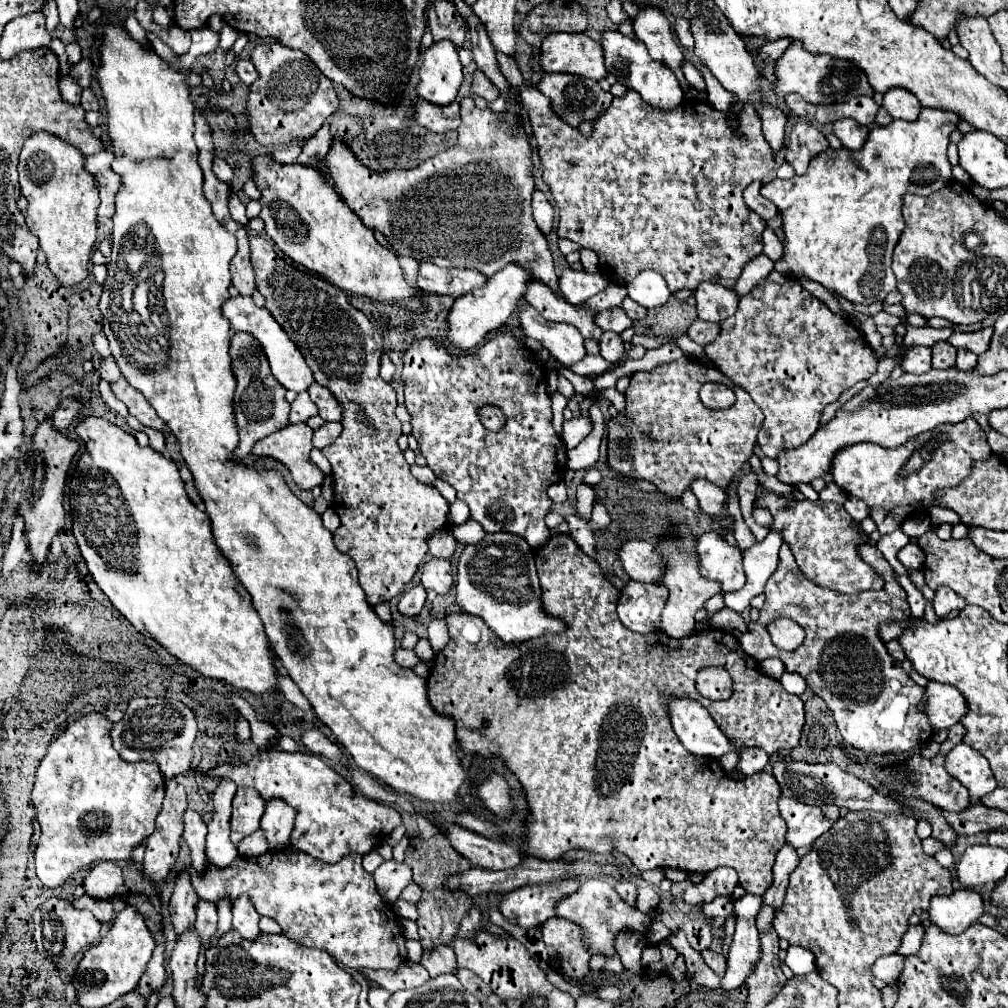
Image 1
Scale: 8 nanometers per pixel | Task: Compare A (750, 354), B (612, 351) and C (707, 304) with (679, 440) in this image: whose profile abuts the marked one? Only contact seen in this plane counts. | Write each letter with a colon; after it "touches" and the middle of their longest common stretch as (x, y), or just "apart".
A: touches (747, 392)
B: apart
C: apart

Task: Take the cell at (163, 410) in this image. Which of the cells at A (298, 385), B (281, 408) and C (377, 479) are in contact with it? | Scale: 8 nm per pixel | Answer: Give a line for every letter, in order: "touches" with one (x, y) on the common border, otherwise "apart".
A: touches (224, 316)
B: touches (232, 401)
C: touches (355, 568)

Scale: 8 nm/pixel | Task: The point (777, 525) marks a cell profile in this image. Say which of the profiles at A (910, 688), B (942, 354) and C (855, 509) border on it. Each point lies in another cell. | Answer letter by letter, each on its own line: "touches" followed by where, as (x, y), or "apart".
A: touches (833, 589)
B: apart
C: touches (847, 512)

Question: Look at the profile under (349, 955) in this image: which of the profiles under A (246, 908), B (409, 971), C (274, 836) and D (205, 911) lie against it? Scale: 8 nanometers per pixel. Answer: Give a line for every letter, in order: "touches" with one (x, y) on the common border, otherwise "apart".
A: touches (251, 900)
B: touches (383, 968)
C: touches (278, 851)
D: touches (208, 900)

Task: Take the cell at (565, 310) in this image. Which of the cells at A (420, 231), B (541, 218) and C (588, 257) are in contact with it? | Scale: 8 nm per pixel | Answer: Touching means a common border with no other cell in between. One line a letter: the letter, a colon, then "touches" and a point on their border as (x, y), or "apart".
A: touches (547, 285)
B: apart
C: apart

